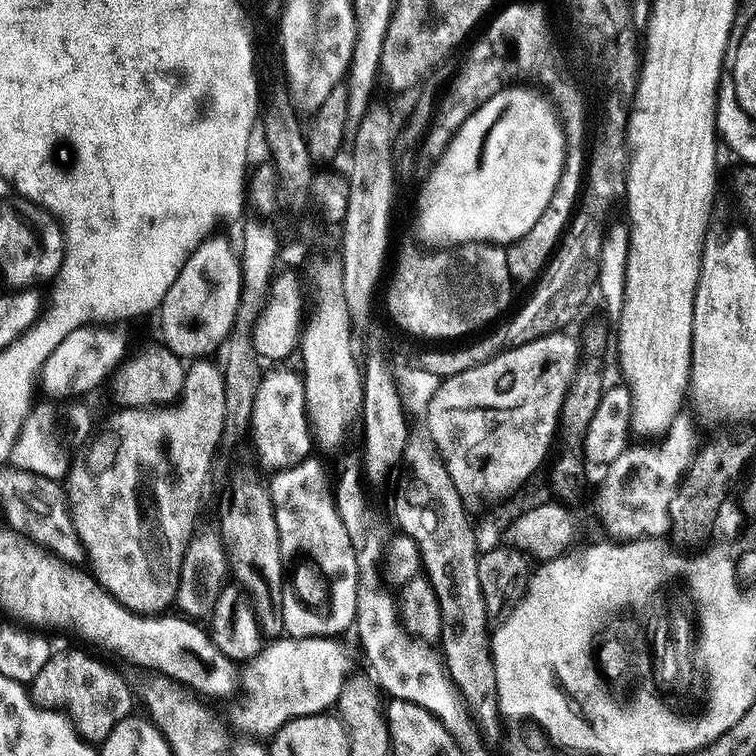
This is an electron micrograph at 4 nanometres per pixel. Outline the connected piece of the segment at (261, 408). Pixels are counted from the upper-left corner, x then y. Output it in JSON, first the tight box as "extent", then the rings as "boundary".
{"extent":[250,366,314,470],"boundary":[[[272,366],[263,373],[261,384],[254,398],[253,414],[250,429],[250,441],[256,447],[260,460],[271,470],[289,468],[298,462],[309,459],[311,448],[314,448],[313,428],[307,414],[306,394],[304,393],[304,377],[295,368],[288,366]]]}

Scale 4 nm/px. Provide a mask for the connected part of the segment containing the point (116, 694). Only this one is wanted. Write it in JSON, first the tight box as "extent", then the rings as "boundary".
{"extent":[30,651,134,742],"boundary":[[[57,651],[48,661],[46,666],[42,666],[38,678],[34,678],[30,685],[30,691],[33,700],[41,708],[54,708],[63,710],[68,719],[71,720],[76,731],[80,733],[81,738],[89,742],[99,742],[118,726],[122,718],[126,718],[132,711],[132,700],[134,704],[134,692],[128,684],[112,668],[107,668],[100,660],[95,660],[92,656],[87,656],[84,652],[60,652]]]}

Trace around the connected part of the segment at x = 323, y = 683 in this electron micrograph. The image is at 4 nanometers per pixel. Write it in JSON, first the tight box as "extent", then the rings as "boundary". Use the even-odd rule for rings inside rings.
{"extent":[242,635,352,738],"boundary":[[[285,635],[265,643],[259,654],[242,668],[242,692],[245,692],[243,731],[252,738],[268,738],[294,718],[328,712],[331,704],[333,707],[344,693],[349,683],[348,675],[352,672],[352,652],[342,641],[335,636]]]}

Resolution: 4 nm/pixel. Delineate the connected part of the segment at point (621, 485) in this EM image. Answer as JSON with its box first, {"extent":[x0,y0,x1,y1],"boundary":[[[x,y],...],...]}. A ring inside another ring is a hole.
{"extent":[596,414,698,542],"boundary":[[[677,414],[667,431],[655,442],[636,443],[625,448],[614,462],[603,469],[604,481],[600,484],[596,500],[600,520],[608,531],[605,533],[620,542],[637,540],[642,536],[669,535],[673,527],[670,514],[672,499],[679,492],[680,481],[687,475],[698,451],[696,424],[690,417]]]}

